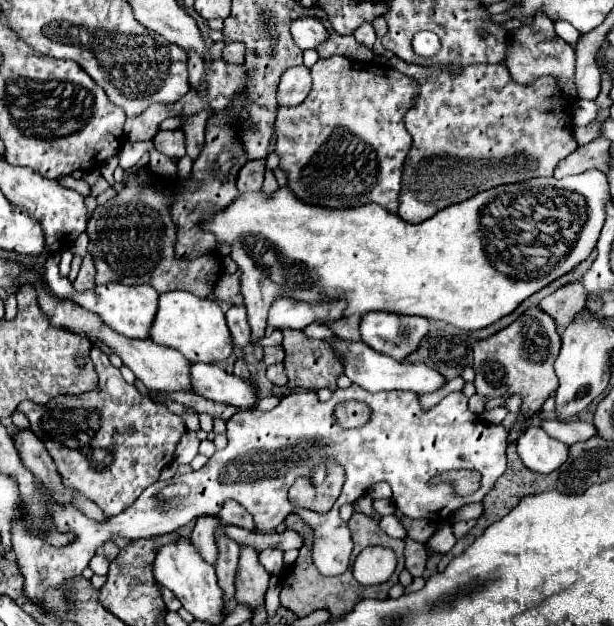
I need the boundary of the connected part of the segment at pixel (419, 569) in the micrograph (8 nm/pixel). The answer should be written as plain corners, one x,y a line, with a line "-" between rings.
409,537
403,539
405,543
405,568
413,577
421,577
427,561
425,545
412,540

